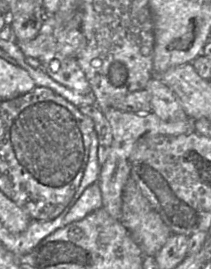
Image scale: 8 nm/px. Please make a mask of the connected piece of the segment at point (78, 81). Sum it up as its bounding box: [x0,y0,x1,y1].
[40,57,93,95]

